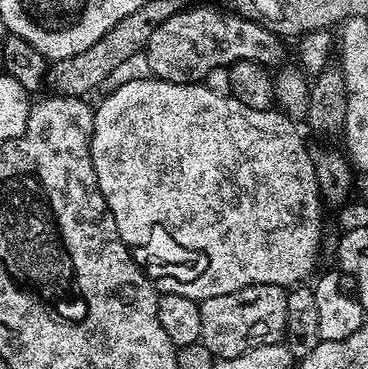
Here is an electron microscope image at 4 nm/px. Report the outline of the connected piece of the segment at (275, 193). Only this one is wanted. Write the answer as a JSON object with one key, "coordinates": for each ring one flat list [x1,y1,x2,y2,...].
{"coordinates":[[149,77,139,79,138,81,126,81,126,85,118,85,111,88,107,92,109,95,99,104,95,104,94,110,94,129,92,130,92,144,90,145,90,153,94,161,94,173,98,177,98,189,102,189,102,197,108,206,108,212,114,217,114,225,118,225,118,233,122,237,122,241,127,245,128,250,132,252,132,260,144,271,144,274,153,280,172,279,166,285,167,293,178,293,182,297,190,297,197,301,203,301,210,297,218,297,222,293,234,293,238,289,246,289,250,285,278,285,285,289,291,289,297,285,308,281,312,275,312,270,316,267,316,258,320,255,320,238,324,235,324,207,320,186,316,180,316,165,313,154,309,151,304,139,300,136,297,120,292,119,289,115,285,115,279,109,250,109,250,105,242,105,242,101,233,99,231,94,223,95,214,89,210,89,203,82,199,83,171,83,165,79]]}

